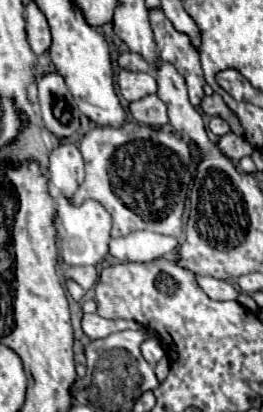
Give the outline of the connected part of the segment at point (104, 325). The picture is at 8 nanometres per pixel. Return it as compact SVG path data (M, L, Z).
M83 314L81 328L89 340L99 340L113 332L127 330L127 328L141 328L141 326L137 326L137 322L133 320L107 320L101 318L99 314Z

